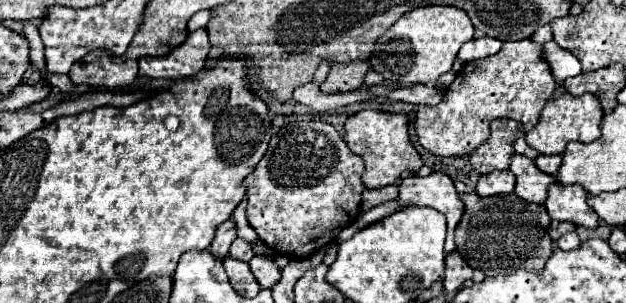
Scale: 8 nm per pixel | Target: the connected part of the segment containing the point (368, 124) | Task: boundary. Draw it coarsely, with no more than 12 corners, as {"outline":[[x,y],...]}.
{"outline":[[362,109],[346,119],[368,189],[424,165],[408,115]]}

